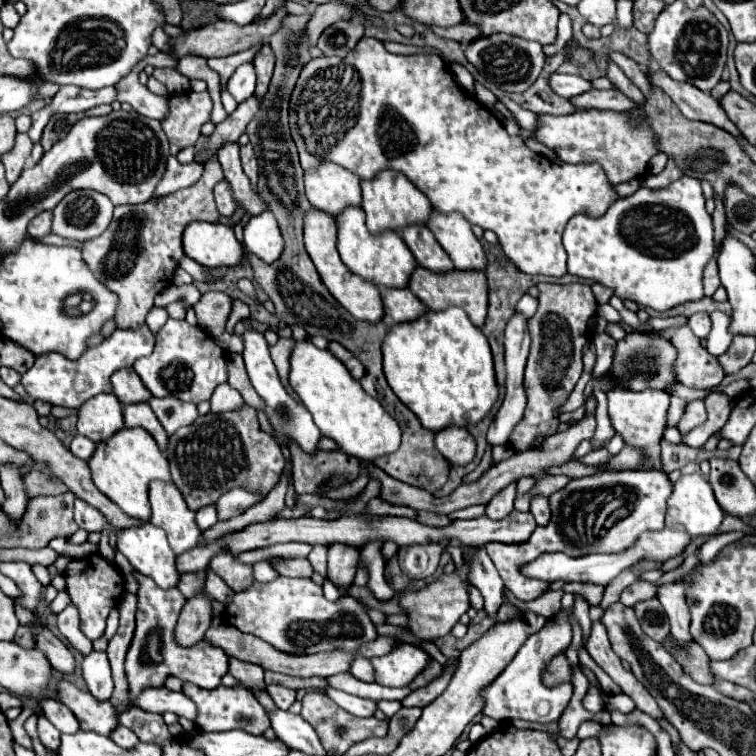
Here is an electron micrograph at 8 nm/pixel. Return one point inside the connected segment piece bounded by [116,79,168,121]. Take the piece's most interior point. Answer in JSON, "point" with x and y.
{"point":[131,91]}

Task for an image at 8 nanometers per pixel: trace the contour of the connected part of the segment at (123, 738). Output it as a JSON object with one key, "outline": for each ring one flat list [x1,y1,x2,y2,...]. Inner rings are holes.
{"outline":[[118,725,114,731,112,731,112,735,110,735,110,739,116,743,116,745,120,745,120,747,124,747,124,749,132,749,136,743,138,743,138,739,136,739,136,735,130,731,130,729,126,729,126,727,122,727,122,725]]}

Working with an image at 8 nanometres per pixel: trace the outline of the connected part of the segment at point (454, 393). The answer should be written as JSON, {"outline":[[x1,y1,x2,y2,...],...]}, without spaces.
{"outline":[[446,307,442,311,426,309,426,313,414,321,392,325,382,343,382,363,386,381,392,391,430,431,440,431,448,425,474,425,492,409,498,399,498,385,494,379,488,339,484,339,482,331,472,325,468,315,460,307]]}

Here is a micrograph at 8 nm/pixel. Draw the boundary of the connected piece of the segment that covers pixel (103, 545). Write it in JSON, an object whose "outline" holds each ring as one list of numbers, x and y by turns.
{"outline":[[108,531,101,532,102,537,99,543,99,553,109,562,114,563,114,550,109,545]]}

